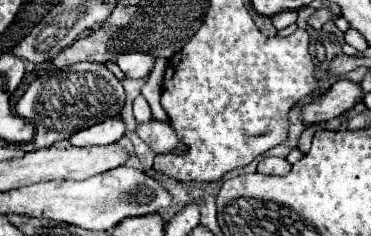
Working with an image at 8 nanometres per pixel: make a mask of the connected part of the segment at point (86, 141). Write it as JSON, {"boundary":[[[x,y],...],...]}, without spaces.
{"boundary":[[[121,117],[107,119],[103,123],[97,123],[93,127],[87,127],[83,131],[77,131],[69,137],[69,143],[73,147],[91,147],[91,145],[111,145],[117,143],[125,135],[125,123]]]}

